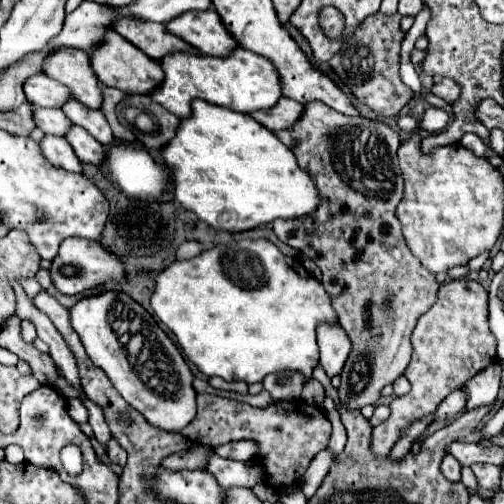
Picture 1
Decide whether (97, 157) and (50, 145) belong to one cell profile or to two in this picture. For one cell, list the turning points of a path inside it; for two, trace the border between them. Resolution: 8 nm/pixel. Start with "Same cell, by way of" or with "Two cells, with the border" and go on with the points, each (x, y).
Two cells, with the border (65, 137), (65, 140), (69, 142), (71, 148), (73, 148), (75, 154), (79, 157), (79, 160), (82, 163)

